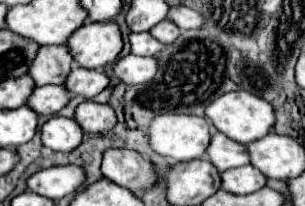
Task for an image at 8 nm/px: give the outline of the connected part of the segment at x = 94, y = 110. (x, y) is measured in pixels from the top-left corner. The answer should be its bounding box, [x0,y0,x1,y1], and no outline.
[74,101,116,133]

